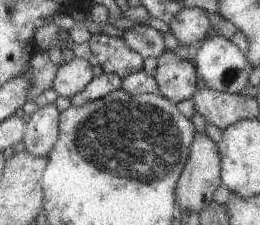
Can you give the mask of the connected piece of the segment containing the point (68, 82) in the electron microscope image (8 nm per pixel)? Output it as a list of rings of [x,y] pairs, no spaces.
[[[75,58],[71,62],[64,63],[55,79],[55,91],[62,97],[71,100],[89,85],[94,74],[89,61]]]

